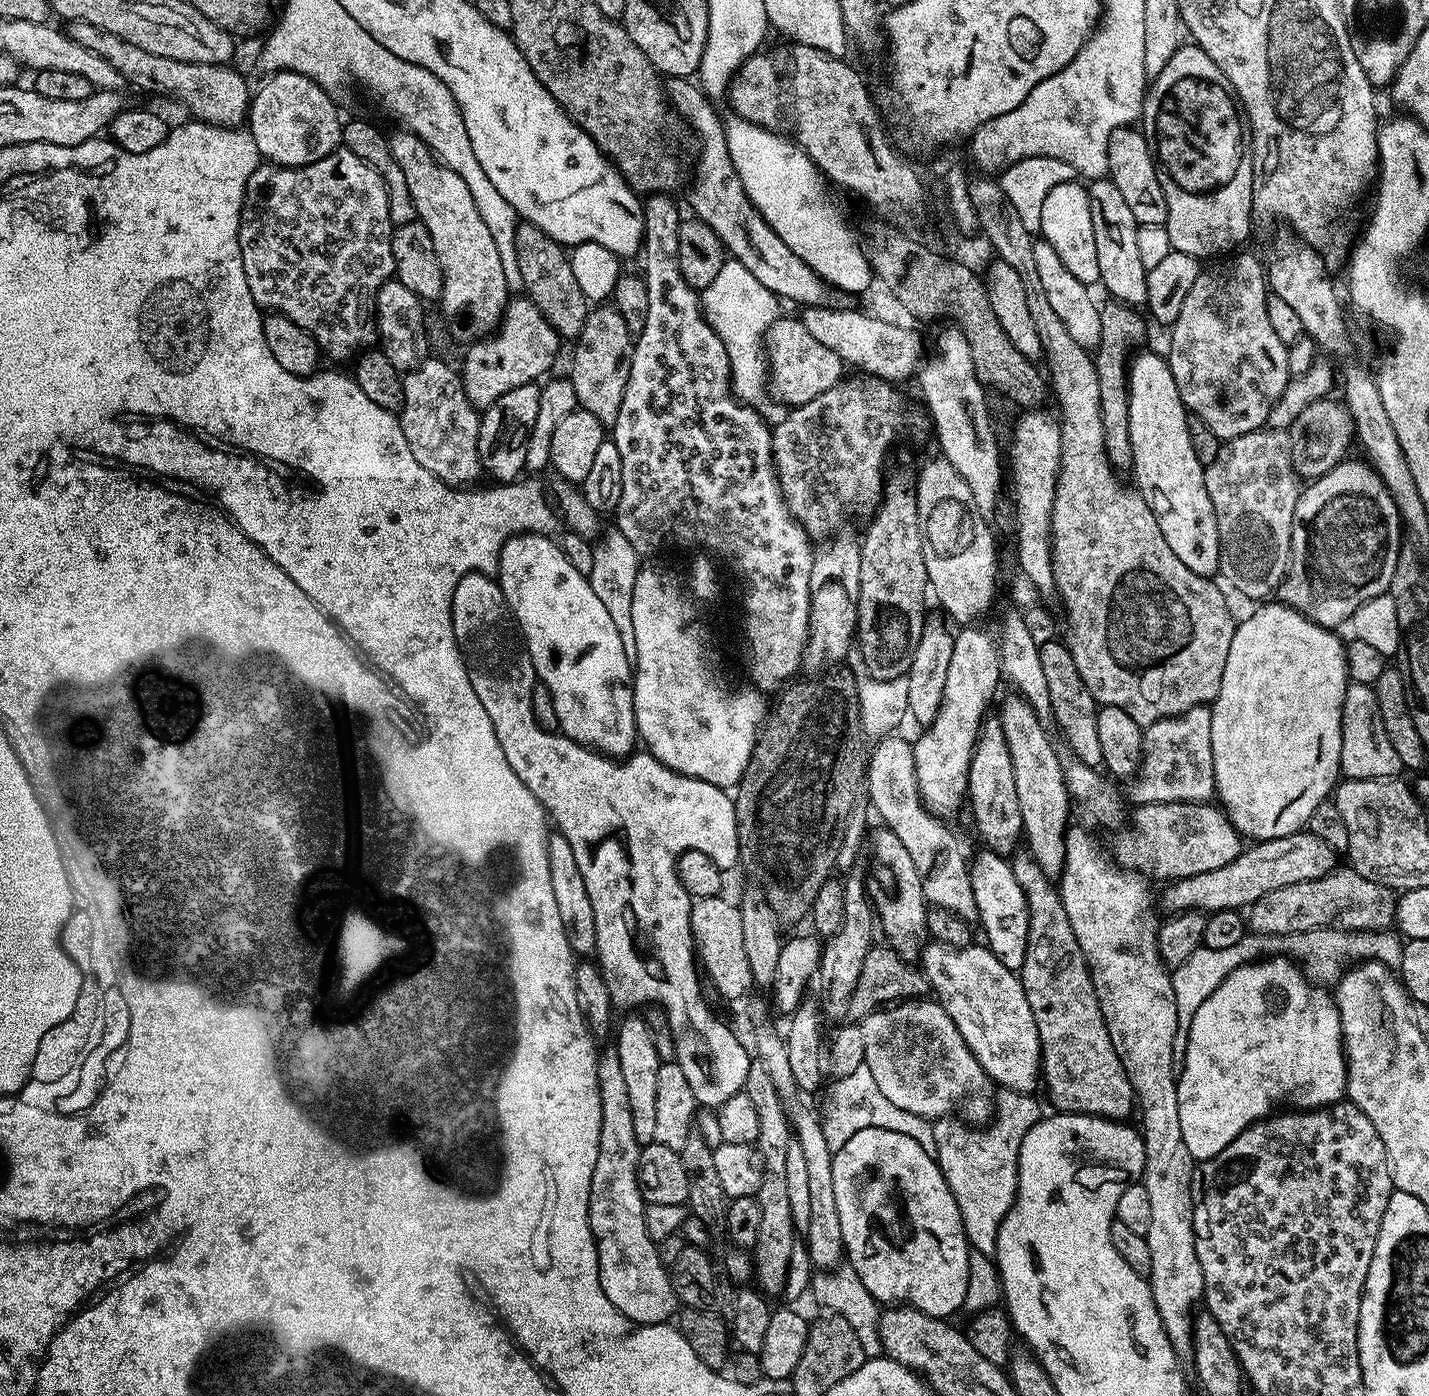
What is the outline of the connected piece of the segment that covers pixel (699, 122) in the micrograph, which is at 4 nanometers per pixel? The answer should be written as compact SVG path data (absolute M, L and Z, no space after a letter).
M688 78L669 79L666 84L666 95L669 105L675 111L677 108L684 115L685 122L696 131L696 136L700 139L700 157L696 160L696 181L693 182L692 193L688 196L688 204L692 207L691 215L695 219L706 222L706 226L710 226L710 230L714 230L714 234L718 234L727 255L731 259L733 256L736 259L733 261L739 267L750 270L750 274L754 274L756 281L762 282L765 292L771 292L773 297L783 298L785 301L787 301L786 299L793 300L794 303L800 304L799 306L823 305L827 301L825 299L828 292L830 293L829 285L824 283L824 279L819 276L813 265L805 262L803 257L794 254L794 250L790 246L786 246L786 242L765 222L751 198L744 192L742 182L734 170L734 162L730 158L725 121L723 119L720 121L715 106L708 101L711 99Z

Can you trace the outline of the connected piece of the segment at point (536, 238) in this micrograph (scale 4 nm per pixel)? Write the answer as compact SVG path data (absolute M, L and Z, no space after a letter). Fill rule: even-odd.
M527 222L515 225L516 253L518 254L518 270L522 270L523 291L528 299L535 302L538 310L550 326L562 338L579 337L584 320L590 311L590 302L578 290L578 282L574 282L574 272L570 270L569 253L565 245L559 244L550 234L538 230L538 226Z

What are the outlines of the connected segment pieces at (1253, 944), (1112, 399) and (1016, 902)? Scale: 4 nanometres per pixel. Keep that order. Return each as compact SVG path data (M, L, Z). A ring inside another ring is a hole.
M1246 934L1242 938L1242 942L1230 946L1227 950L1210 950L1202 946L1198 950L1194 950L1194 954L1190 954L1190 958L1186 958L1186 962L1182 962L1182 966L1175 968L1172 972L1172 985L1174 986L1174 1002L1178 1010L1178 1037L1187 1037L1190 1022L1194 1018L1198 1006L1202 1006L1202 1002L1206 1002L1206 998L1210 998L1210 994L1214 994L1214 990L1218 990L1218 986L1231 972L1238 970L1243 964L1271 957L1275 953L1272 951L1275 950L1276 944L1278 944L1278 940L1275 936Z
M1108 302L1108 305L1103 305L1100 318L1102 334L1100 335L1096 373L1100 379L1100 409L1104 415L1104 449L1108 460L1120 470L1127 469L1132 462L1132 447L1128 437L1128 368L1126 367L1126 357L1129 355L1128 347L1143 338L1145 320L1143 315L1140 317L1136 312L1139 311L1135 307L1125 306L1119 302Z
M983 850L970 860L970 875L978 924L992 936L990 949L1001 960L1003 966L1019 970L1024 961L1028 945L1028 907L1022 886L1014 879L1014 870L1005 857L991 850Z

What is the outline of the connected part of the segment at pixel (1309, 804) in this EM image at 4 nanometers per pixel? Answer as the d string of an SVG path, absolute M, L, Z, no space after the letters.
M1264 602L1256 608L1248 617L1243 621L1242 619L1236 625L1236 632L1232 635L1230 648L1226 654L1226 662L1222 670L1222 680L1220 682L1220 689L1216 695L1216 699L1212 701L1210 707L1212 710L1212 725L1210 726L1210 738L1212 739L1212 753L1214 754L1214 778L1216 779L1216 796L1219 803L1222 805L1225 812L1228 813L1228 820L1234 827L1240 831L1241 837L1247 838L1252 842L1259 842L1261 840L1273 840L1274 838L1286 838L1290 834L1301 831L1307 825L1308 819L1314 812L1315 808L1320 803L1327 801L1333 795L1334 789L1341 779L1342 773L1340 770L1340 759L1342 758L1342 702L1346 698L1346 690L1350 683L1347 666L1347 654L1345 652L1345 641L1340 641L1336 637L1337 633L1330 628L1324 628L1321 624L1315 624L1308 617L1302 615L1296 608L1290 608L1283 602L1275 602L1276 604L1268 604L1272 602Z

